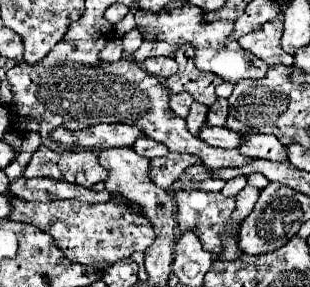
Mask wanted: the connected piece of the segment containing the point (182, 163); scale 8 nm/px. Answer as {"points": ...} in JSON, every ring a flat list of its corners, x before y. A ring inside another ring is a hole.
{"points":[[169,153,149,161,149,175,153,175,153,183,157,183,157,187,167,189,193,163,201,163,201,159,187,153]]}

